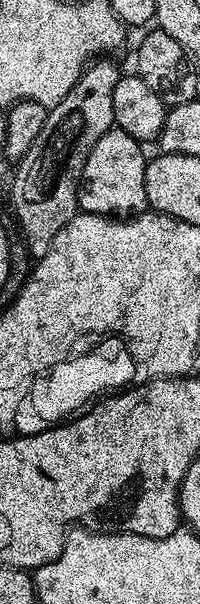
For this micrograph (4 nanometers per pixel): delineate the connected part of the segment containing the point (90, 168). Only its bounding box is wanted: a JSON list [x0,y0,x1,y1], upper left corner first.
[78,127,149,219]

